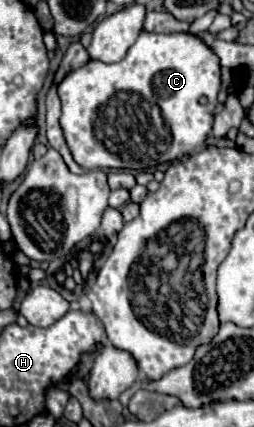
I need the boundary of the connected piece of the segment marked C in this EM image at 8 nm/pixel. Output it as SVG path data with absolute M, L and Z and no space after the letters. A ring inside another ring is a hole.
M141 32L137 42L129 48L127 56L121 62L115 64L105 64L99 60L89 60L83 68L71 72L61 84L59 84L59 98L61 98L61 130L63 136L67 140L67 146L75 158L75 162L85 168L85 170L105 170L105 168L129 168L129 170L145 170L145 168L153 168L157 164L163 162L171 162L177 160L189 152L193 152L195 148L203 146L205 138L211 132L211 124L213 124L213 110L217 106L217 94L221 90L221 70L219 70L219 58L213 54L213 50L199 40L197 36L189 34L189 32L179 32L179 34L151 34L151 32ZM205 96L209 102L207 106L199 104L199 98Z

